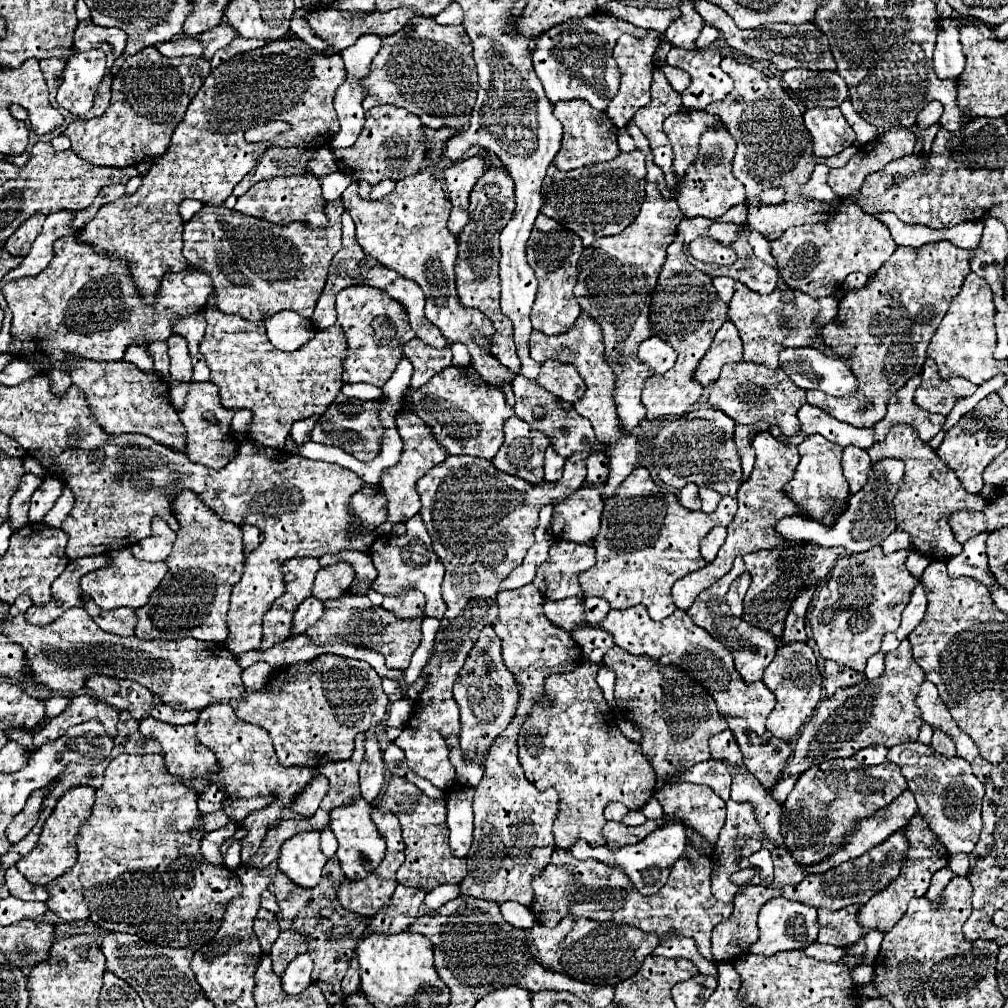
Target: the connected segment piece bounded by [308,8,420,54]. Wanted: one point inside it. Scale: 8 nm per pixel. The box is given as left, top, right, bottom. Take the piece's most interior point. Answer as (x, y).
(339, 29)

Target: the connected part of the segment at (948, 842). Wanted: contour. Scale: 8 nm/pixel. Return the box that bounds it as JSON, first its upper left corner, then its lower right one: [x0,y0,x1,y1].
[888,742,984,854]

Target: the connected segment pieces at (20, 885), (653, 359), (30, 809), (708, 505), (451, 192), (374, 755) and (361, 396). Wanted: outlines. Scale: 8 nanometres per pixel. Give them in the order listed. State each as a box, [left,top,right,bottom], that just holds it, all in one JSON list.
[[6,866,48,902],[638,340,676,374],[6,786,52,844],[700,488,720,512],[444,156,486,236],[360,734,384,802],[342,384,382,400]]

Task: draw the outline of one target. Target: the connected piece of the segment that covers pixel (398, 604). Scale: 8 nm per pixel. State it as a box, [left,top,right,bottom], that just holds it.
[382,590,424,620]

